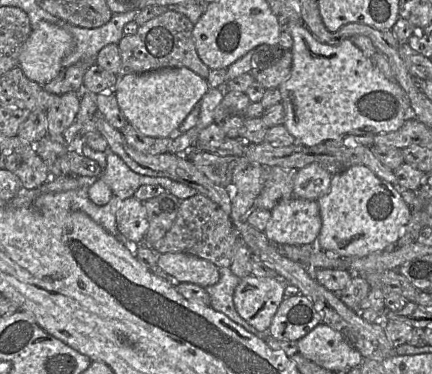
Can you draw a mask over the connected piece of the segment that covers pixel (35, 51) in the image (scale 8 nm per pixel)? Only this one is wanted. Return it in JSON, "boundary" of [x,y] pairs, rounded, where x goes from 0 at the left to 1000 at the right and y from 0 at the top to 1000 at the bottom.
{"boundary":[[[95,56],[51,128],[42,179],[67,214],[100,230],[139,198],[146,158],[171,126],[169,96],[146,72]]]}

